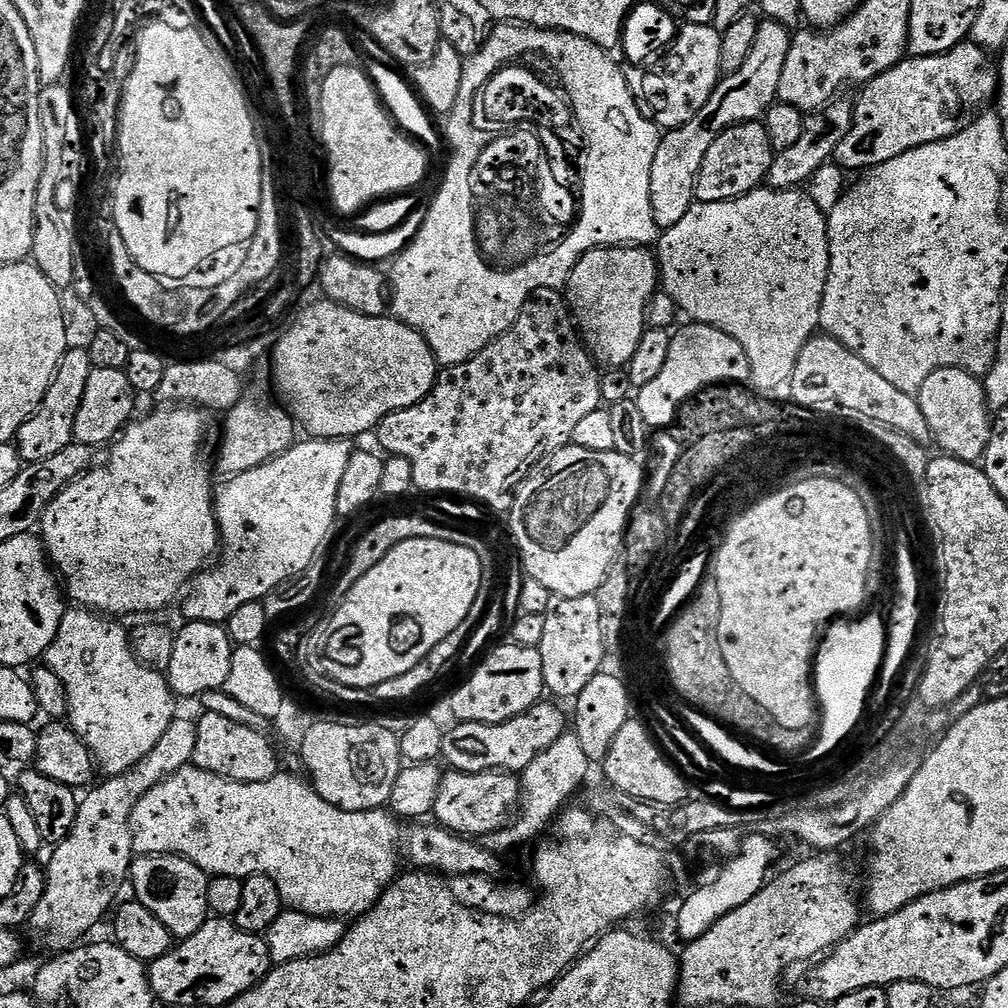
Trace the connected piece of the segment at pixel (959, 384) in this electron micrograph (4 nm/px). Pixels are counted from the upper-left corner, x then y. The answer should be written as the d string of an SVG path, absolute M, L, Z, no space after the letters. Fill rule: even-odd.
M939 368L934 370L934 374L930 374L930 378L926 378L926 382L922 382L918 399L922 406L922 415L926 418L926 426L930 426L935 447L940 447L941 453L969 462L983 461L984 451L992 437L994 413L986 402L981 377L972 376L961 368Z

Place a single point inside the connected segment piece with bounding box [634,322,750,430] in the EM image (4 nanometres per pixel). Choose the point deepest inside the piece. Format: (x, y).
(701, 355)

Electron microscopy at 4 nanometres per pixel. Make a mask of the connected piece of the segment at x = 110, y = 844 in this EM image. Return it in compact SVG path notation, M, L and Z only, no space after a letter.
M177 715L142 762L120 776L107 777L105 784L97 783L88 793L93 792L80 800L78 818L70 834L51 849L52 857L46 863L46 890L30 921L37 942L49 948L49 953L77 947L84 940L83 936L113 911L116 895L126 888L132 870L132 811L144 793L192 764L197 743L196 720Z

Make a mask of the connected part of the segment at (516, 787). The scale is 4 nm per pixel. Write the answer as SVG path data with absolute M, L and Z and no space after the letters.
M457 772L443 773L437 800L431 815L435 823L449 832L465 838L490 835L509 823L508 812L515 813L520 803L521 781L506 772Z

